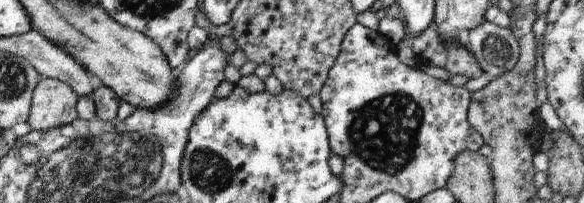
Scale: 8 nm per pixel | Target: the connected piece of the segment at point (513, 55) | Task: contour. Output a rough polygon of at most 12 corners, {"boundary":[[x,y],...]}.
{"boundary":[[483,21],[468,31],[470,51],[490,79],[517,64],[509,28]]}

